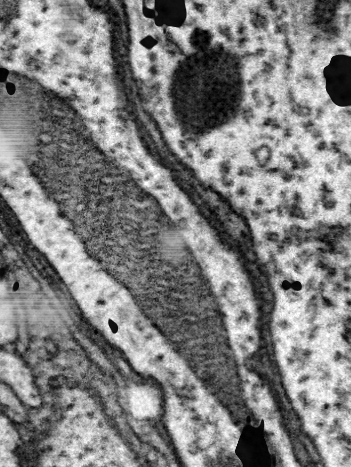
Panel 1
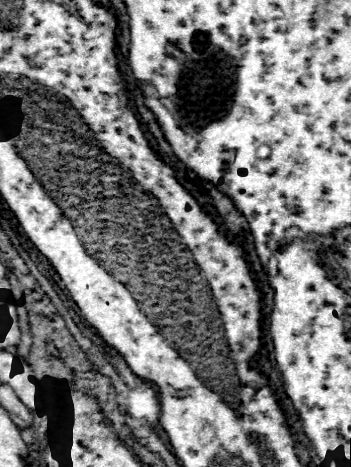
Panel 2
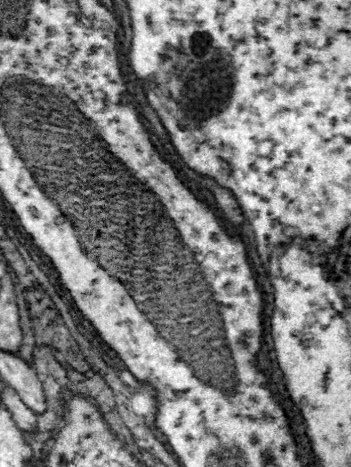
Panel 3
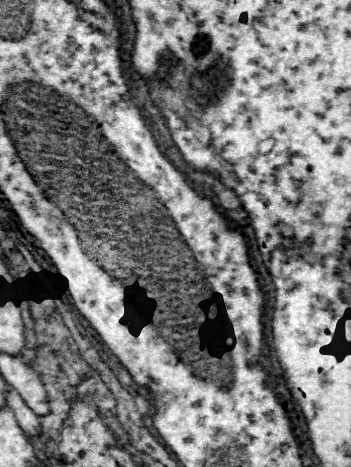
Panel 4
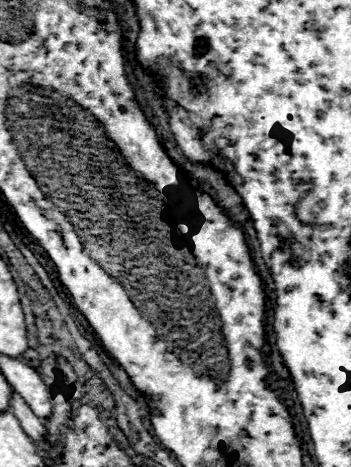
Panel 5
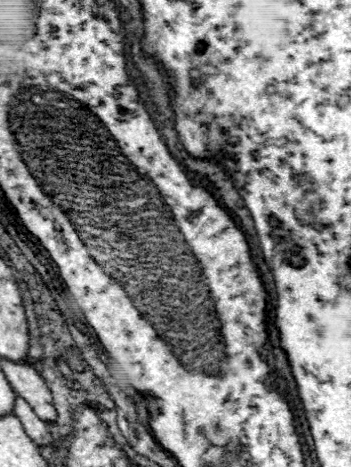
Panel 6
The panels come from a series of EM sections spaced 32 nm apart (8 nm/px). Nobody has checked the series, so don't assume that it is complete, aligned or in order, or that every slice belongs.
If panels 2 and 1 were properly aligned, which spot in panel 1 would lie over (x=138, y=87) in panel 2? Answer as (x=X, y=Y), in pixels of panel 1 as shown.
(x=138, y=87)

